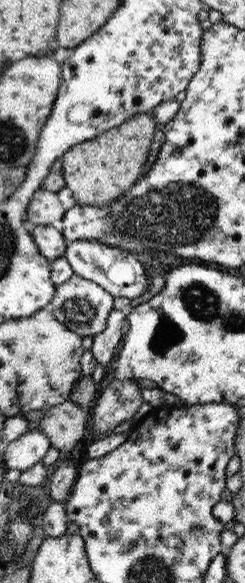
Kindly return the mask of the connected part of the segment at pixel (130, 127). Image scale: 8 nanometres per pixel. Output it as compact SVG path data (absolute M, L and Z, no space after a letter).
M152 112L136 114L135 117L124 121L120 127L108 130L88 142L82 142L61 156L65 186L72 190L78 205L107 205L122 197L122 194L128 192L142 178L140 170L146 162L156 132L154 120Z

